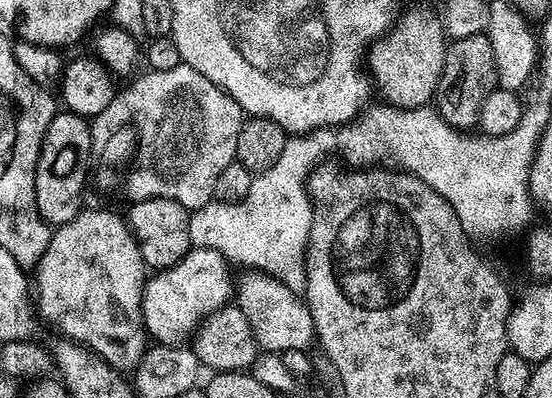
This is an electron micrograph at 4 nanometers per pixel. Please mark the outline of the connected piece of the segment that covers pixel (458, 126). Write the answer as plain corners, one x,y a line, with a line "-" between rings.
489,34
453,40
446,49
446,64
442,70
442,80
438,83
436,110
454,130
469,132
479,126
478,119
484,109
486,98
497,87
496,53
492,53

